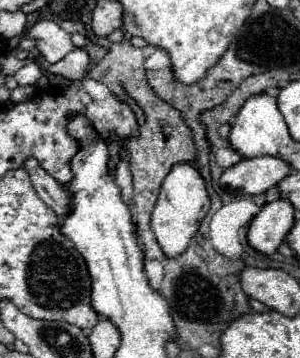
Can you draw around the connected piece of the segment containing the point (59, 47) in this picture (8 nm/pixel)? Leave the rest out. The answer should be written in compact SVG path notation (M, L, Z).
M37 21L33 27L25 29L21 33L21 37L25 39L33 39L35 47L39 49L39 53L49 61L49 63L57 63L61 61L69 51L73 51L73 43L71 43L71 35L65 33L59 23L55 21Z

